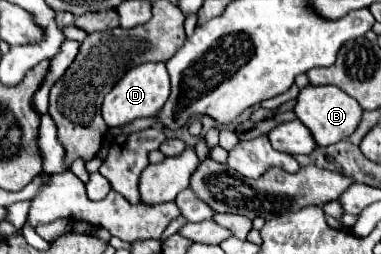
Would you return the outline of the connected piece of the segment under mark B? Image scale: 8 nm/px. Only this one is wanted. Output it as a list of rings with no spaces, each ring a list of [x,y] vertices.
[[[306,85],[298,95],[298,103],[294,107],[294,113],[312,131],[314,141],[320,147],[328,147],[328,145],[334,145],[342,139],[348,139],[356,131],[356,127],[362,121],[364,109],[358,105],[356,99],[352,99],[350,95],[346,95],[338,87],[332,87],[332,85],[320,85],[320,87]]]

